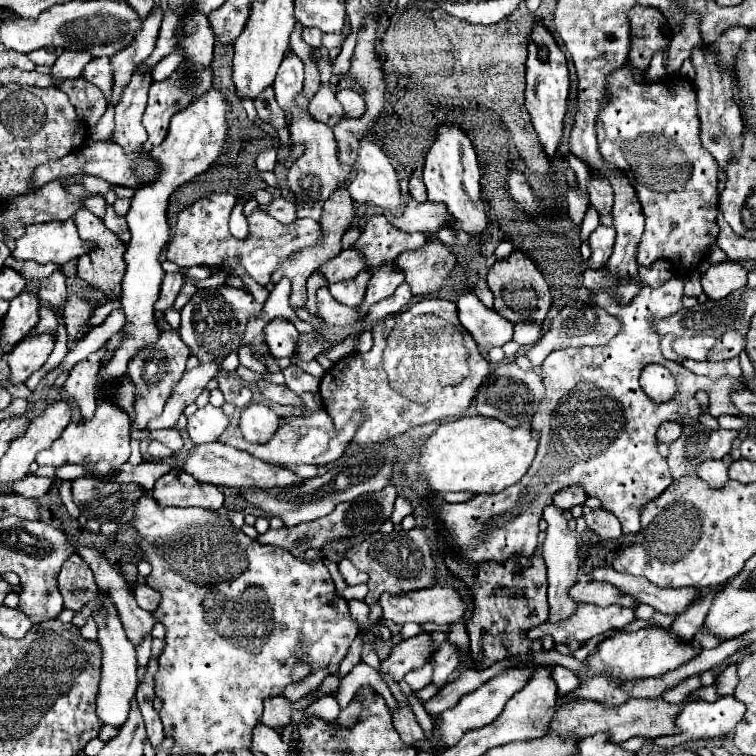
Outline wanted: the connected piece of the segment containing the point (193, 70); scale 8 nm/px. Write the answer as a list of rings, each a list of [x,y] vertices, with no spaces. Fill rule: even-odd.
[[[189,67],[185,73],[173,73],[169,79],[157,83],[153,81],[151,83],[151,89],[149,89],[149,103],[147,103],[147,109],[143,113],[143,125],[147,129],[147,143],[143,145],[143,149],[151,151],[153,147],[157,147],[165,135],[167,135],[167,127],[169,127],[169,119],[173,113],[177,113],[179,109],[183,109],[195,95],[201,95],[205,93],[207,89],[211,89],[211,79],[213,79],[213,73],[211,73],[211,67]]]

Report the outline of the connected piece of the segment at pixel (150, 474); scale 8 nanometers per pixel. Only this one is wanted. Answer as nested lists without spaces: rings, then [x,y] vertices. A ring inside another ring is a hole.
[[[123,463],[119,467],[119,473],[115,471],[111,475],[111,481],[119,481],[119,483],[139,483],[145,489],[153,489],[155,481],[165,475],[171,469],[169,463],[139,463],[139,465],[131,465],[131,463]]]

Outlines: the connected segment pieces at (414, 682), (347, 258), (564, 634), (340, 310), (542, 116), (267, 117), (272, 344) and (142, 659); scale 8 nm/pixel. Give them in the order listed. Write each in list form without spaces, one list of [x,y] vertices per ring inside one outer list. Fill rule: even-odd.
[[[427,661],[427,665],[423,665],[423,667],[419,667],[419,669],[413,669],[413,671],[409,671],[409,673],[405,675],[405,683],[407,683],[413,691],[423,689],[423,687],[429,683],[429,679],[431,679],[431,663],[429,663],[429,661]]]
[[[355,247],[341,251],[337,257],[325,261],[319,271],[325,275],[325,279],[329,283],[337,283],[343,279],[353,279],[357,277],[363,269],[367,269],[365,265],[365,257],[361,251],[357,251]]]
[[[577,605],[575,613],[563,621],[543,625],[535,625],[535,629],[527,631],[529,639],[541,639],[541,635],[551,635],[557,643],[567,643],[569,635],[573,635],[579,643],[589,641],[595,635],[603,635],[611,629],[623,629],[627,623],[635,619],[633,609],[625,609],[619,605],[597,607],[597,605]]]
[[[321,287],[316,291],[317,296],[317,313],[319,317],[323,317],[329,325],[349,325],[357,319],[363,319],[365,313],[359,313],[357,309],[349,309],[341,303],[337,303],[328,287]]]
[[[535,25],[529,37],[525,107],[531,115],[531,123],[539,135],[539,141],[551,161],[555,161],[557,157],[557,149],[563,137],[563,117],[567,111],[567,97],[569,97],[569,71],[567,71],[565,55],[557,47],[553,35],[543,25]]]
[[[265,89],[255,101],[255,109],[257,109],[257,115],[261,121],[273,125],[277,131],[279,129],[285,129],[287,123],[285,123],[285,113],[275,101],[275,95],[273,95],[273,89]]]
[[[277,317],[265,327],[265,341],[269,345],[269,351],[277,359],[293,359],[295,357],[295,343],[299,341],[299,331],[295,325],[283,317]]]
[[[145,635],[145,637],[144,642],[135,648],[138,662],[138,681],[141,681],[145,676],[145,667],[151,656],[152,635]]]

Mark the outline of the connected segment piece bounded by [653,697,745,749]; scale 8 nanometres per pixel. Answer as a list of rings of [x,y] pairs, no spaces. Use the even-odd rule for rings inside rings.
[[[721,697],[715,703],[689,703],[675,719],[677,733],[653,739],[655,745],[671,749],[689,741],[723,739],[743,719],[745,705],[735,697]]]

